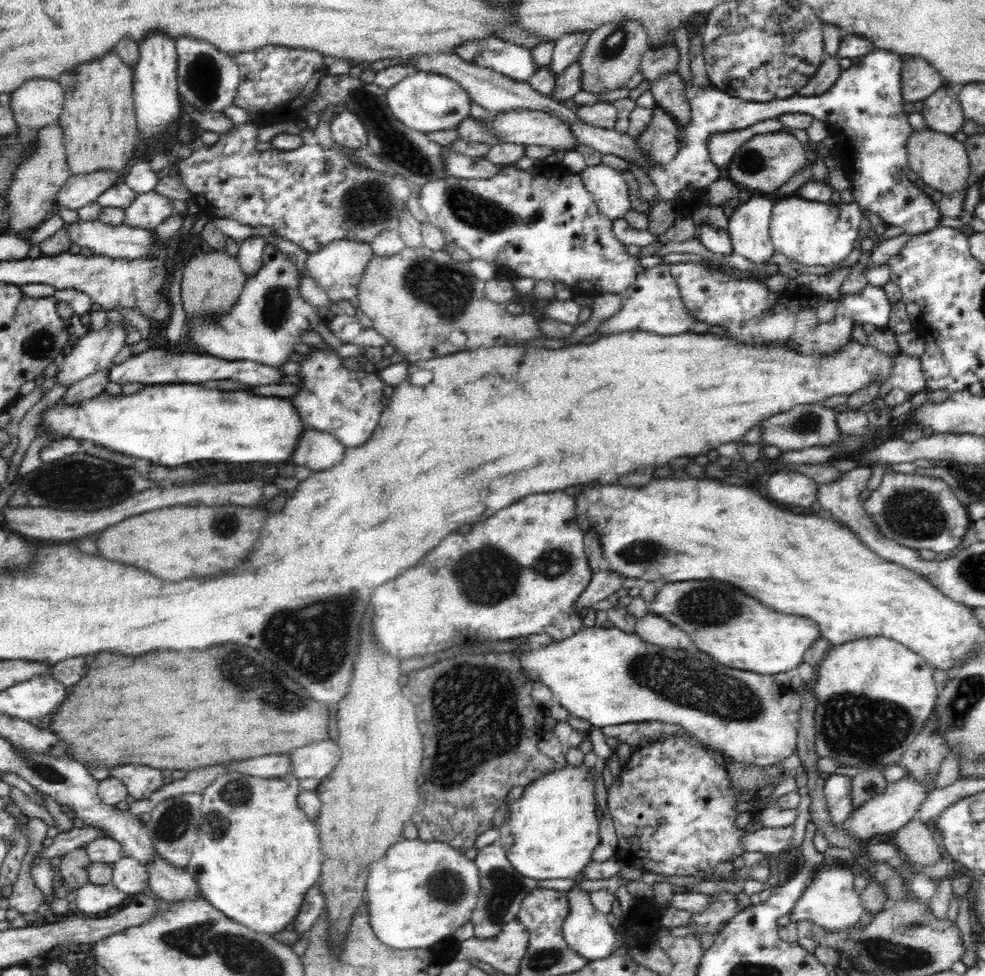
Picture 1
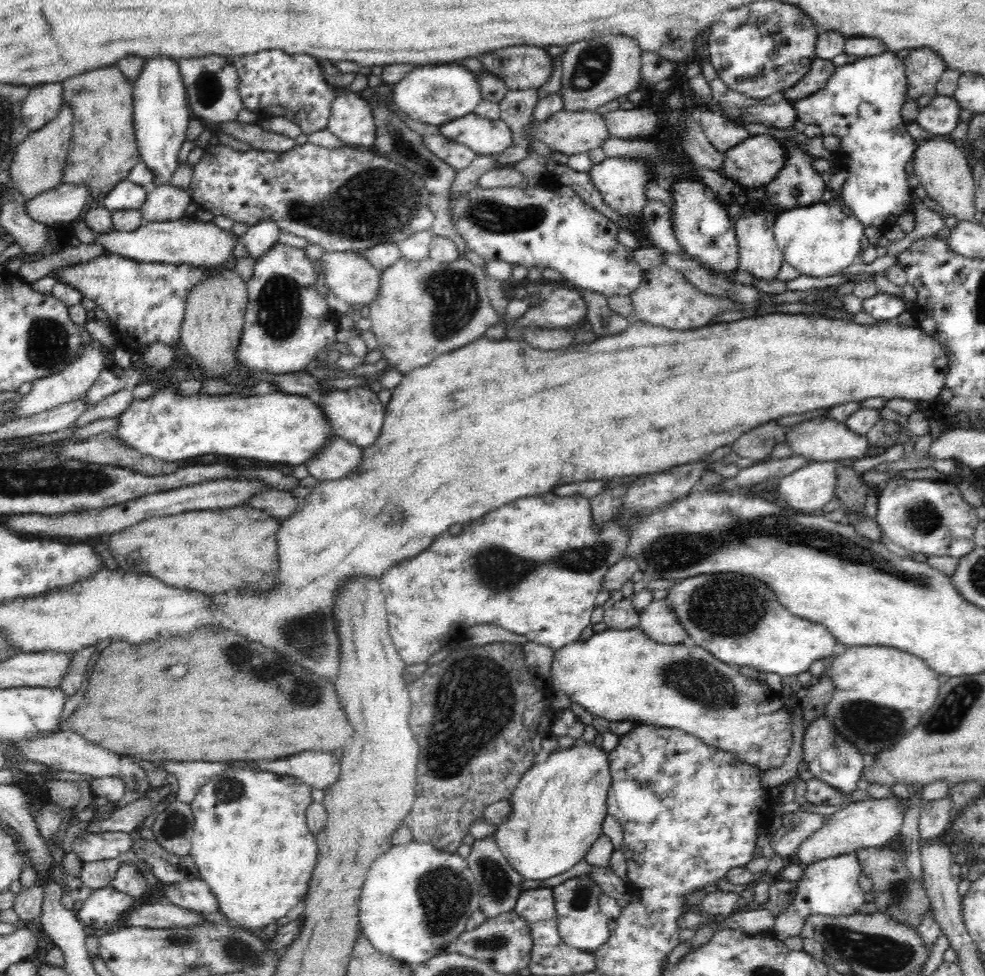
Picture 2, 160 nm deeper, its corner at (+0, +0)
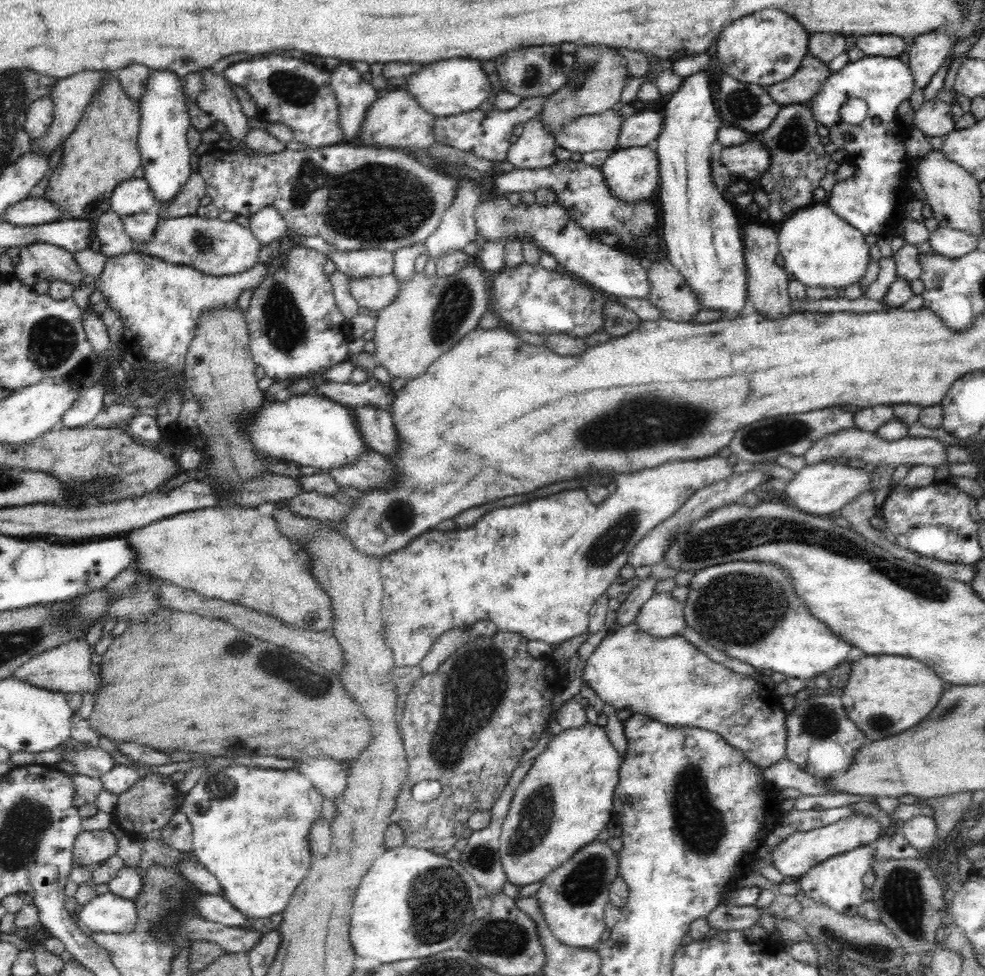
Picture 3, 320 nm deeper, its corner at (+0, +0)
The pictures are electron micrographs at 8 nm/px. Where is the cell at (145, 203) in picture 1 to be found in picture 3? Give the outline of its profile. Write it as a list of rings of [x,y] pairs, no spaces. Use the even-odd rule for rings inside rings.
[[[198,172],[192,173],[172,202],[168,202],[168,204],[155,202],[153,208],[158,211],[160,218],[164,219],[196,215],[196,210],[200,208],[200,200],[204,196],[206,196],[206,181],[204,181],[204,177]]]

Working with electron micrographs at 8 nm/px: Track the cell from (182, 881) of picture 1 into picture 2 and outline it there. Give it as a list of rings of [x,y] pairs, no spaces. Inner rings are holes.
[[[182,880],[162,887],[164,898],[162,902],[174,904],[180,908],[199,912],[200,914],[212,914],[219,912],[218,900],[212,895],[209,886],[202,880]]]

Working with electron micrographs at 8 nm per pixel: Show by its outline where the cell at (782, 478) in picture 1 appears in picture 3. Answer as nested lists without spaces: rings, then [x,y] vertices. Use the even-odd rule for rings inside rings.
[[[834,460],[806,465],[786,484],[785,492],[792,500],[792,506],[798,510],[811,515],[831,517],[834,512],[844,508],[850,500],[854,500],[858,494],[869,490],[874,467],[854,468],[836,463]]]

